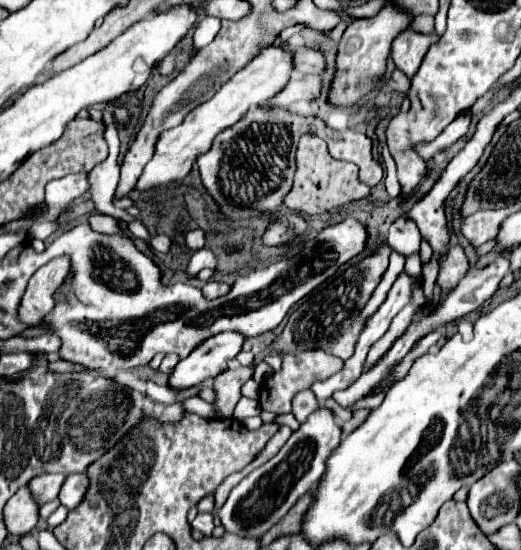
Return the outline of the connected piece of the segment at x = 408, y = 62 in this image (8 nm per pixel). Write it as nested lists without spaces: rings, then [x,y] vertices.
[[[406,28],[404,32],[400,32],[392,42],[392,60],[396,68],[402,70],[408,78],[412,78],[420,68],[424,54],[436,40],[438,40],[436,32],[420,34],[420,32],[414,32],[412,28]]]

